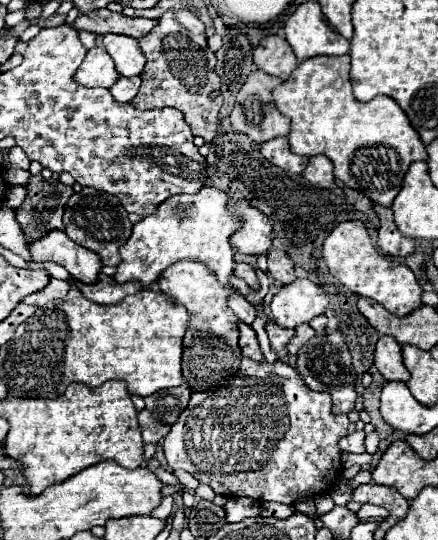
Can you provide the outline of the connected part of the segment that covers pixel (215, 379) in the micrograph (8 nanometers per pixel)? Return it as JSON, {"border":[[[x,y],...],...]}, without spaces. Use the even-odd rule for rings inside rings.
{"border":[[[182,260],[162,272],[158,286],[190,314],[190,326],[184,336],[182,374],[192,392],[212,390],[230,380],[242,362],[242,352],[238,346],[238,320],[228,308],[228,292],[218,284],[216,276],[196,260]]]}

